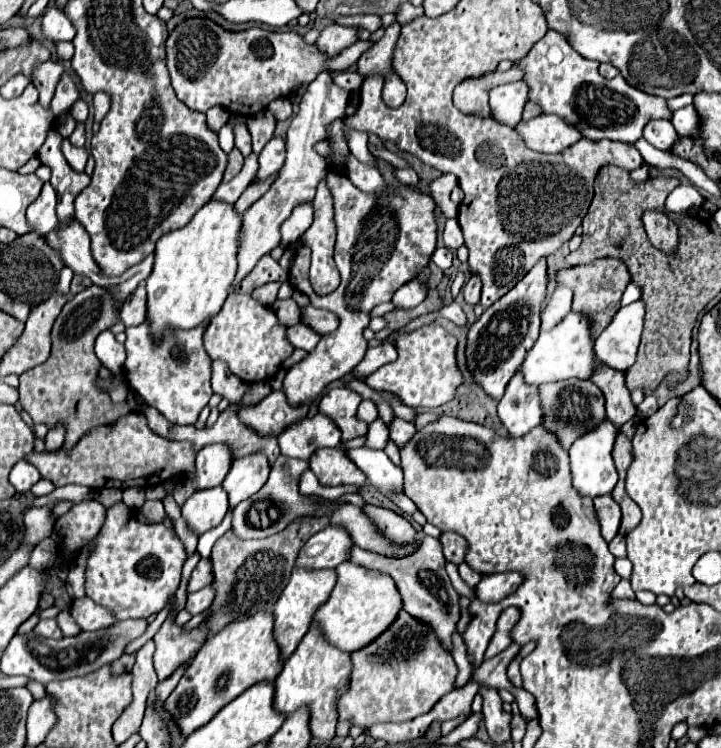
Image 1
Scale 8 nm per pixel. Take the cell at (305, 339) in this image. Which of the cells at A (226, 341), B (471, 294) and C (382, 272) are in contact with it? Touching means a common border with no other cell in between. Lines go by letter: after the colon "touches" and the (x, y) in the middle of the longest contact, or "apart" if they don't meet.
A: touches (289, 339)
B: apart
C: touches (316, 344)

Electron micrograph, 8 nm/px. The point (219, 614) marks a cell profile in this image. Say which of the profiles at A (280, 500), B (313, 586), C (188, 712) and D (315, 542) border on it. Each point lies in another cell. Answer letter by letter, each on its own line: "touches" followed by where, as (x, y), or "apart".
A: touches (275, 533)
B: touches (284, 588)
C: touches (237, 619)
D: touches (304, 543)

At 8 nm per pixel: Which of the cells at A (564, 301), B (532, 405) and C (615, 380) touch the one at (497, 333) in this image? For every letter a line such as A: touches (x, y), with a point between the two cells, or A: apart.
A: touches (539, 314)
B: touches (507, 385)
C: apart

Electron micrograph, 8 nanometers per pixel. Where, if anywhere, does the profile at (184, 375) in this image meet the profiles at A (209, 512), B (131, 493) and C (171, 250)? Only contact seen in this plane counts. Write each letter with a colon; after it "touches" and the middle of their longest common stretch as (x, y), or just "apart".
A: apart
B: apart
C: touches (168, 332)

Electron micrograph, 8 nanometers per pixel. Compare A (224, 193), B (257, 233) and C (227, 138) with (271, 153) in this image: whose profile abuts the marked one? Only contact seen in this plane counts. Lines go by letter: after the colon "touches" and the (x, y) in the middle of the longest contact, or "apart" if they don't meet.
A: touches (256, 170)
B: touches (284, 154)
C: apart

